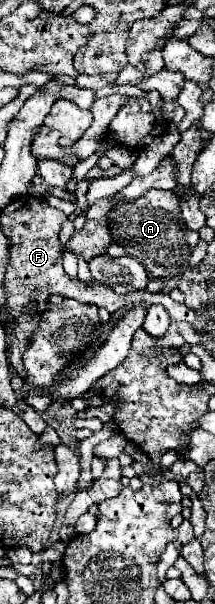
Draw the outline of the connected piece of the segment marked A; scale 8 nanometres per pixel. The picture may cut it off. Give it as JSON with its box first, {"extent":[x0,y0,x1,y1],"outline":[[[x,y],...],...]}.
{"extent":[109,188,199,280],"outline":[[[151,188],[143,192],[135,202],[113,198],[113,208],[109,210],[109,232],[113,240],[127,250],[147,272],[155,278],[179,280],[189,268],[191,252],[199,242],[199,234],[185,230],[185,222],[179,208],[179,196],[173,190]]]}

